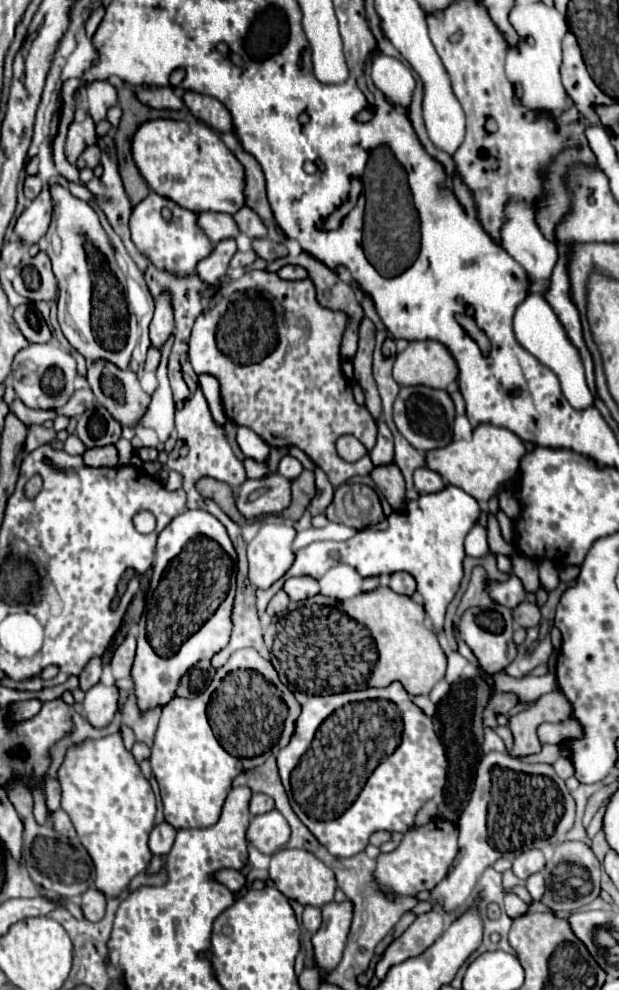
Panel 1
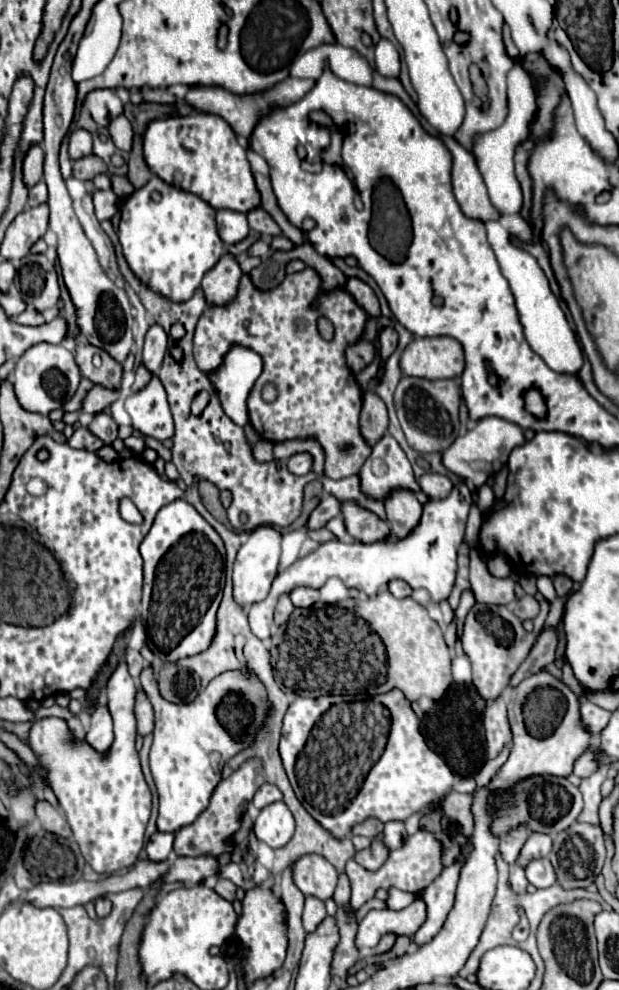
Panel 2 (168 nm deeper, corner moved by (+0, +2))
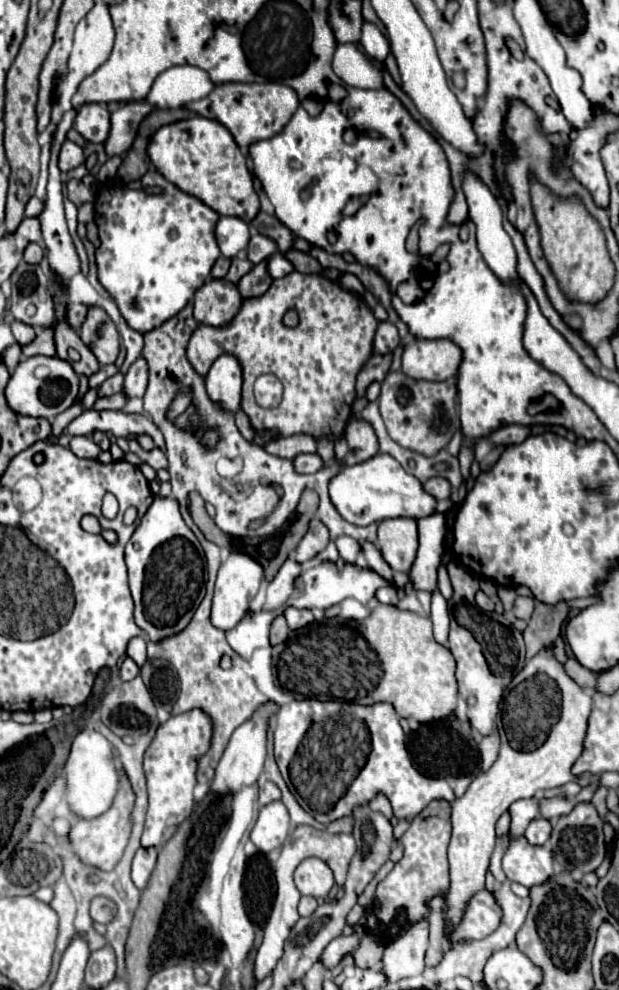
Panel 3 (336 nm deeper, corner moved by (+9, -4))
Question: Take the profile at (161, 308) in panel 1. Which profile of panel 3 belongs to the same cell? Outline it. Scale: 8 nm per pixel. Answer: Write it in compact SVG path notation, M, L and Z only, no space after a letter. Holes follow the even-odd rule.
M144 357L136 359L126 377L124 377L124 391L126 391L126 397L142 397L144 391L148 387L148 363Z

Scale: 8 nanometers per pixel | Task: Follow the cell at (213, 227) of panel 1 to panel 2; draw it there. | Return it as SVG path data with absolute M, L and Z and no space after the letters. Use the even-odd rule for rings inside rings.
M219 209L217 211L217 229L219 229L219 235L225 245L239 243L249 235L247 215L239 213L239 211Z

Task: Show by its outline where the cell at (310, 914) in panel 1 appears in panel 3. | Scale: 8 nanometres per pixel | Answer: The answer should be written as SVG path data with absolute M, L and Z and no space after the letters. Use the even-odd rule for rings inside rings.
M302 897L302 899L300 899L300 905L298 905L298 913L300 913L300 917L310 917L310 915L316 911L316 907L318 907L316 899Z

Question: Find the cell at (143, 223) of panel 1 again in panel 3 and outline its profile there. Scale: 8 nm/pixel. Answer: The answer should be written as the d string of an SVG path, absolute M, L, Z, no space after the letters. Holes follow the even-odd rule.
M150 169L142 177L142 189L116 187L114 183L100 183L94 199L96 223L100 229L100 247L96 249L98 279L114 297L120 313L128 325L140 333L146 333L166 319L174 317L194 297L194 291L208 281L214 261L220 257L220 249L214 239L214 225L218 213L206 207L200 199L180 191L166 181L158 171Z

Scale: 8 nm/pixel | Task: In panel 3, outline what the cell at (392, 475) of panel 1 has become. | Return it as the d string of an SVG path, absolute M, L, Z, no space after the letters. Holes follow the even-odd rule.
M396 517L396 519L380 521L378 523L378 547L382 551L382 557L394 571L406 573L418 549L416 519Z

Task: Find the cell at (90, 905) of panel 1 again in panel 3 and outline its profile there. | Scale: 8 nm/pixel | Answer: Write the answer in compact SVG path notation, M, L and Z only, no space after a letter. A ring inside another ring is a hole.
M96 897L92 899L92 905L90 905L90 917L96 921L96 923L110 923L110 919L114 917L114 903L106 897Z

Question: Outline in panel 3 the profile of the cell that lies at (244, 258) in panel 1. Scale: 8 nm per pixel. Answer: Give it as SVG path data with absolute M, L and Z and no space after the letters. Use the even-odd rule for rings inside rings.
M254 235L248 243L248 259L258 265L260 261L268 259L276 251L276 243L272 239L266 239L264 235Z

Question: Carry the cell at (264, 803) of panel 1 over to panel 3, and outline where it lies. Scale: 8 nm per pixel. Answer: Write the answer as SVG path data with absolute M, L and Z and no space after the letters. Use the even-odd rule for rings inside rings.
M260 781L260 797L258 797L260 805L268 805L268 803L272 803L276 799L280 799L278 787L274 783L270 783L270 781Z

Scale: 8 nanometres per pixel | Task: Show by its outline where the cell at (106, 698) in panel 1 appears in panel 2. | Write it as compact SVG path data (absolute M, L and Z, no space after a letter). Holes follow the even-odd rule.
M97 705L91 713L91 727L87 731L85 741L101 755L111 749L113 743L113 719L105 705Z

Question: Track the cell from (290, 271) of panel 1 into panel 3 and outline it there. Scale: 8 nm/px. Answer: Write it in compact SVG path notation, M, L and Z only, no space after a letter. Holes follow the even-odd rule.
M276 253L276 255L270 257L270 261L268 261L268 273L274 279L280 279L280 277L288 275L290 271L294 271L294 267L292 267L292 263L282 253Z

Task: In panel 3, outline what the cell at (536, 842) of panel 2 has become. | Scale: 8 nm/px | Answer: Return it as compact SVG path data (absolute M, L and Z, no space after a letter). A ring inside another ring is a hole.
M534 819L524 837L530 845L544 845L550 839L550 831L552 831L552 823L546 823L546 819Z

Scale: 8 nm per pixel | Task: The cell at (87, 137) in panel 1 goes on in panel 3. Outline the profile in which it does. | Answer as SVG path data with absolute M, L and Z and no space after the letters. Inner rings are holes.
M66 139L62 149L60 149L60 171L70 171L70 169L78 167L80 163L84 163L82 147L76 145L74 141Z

